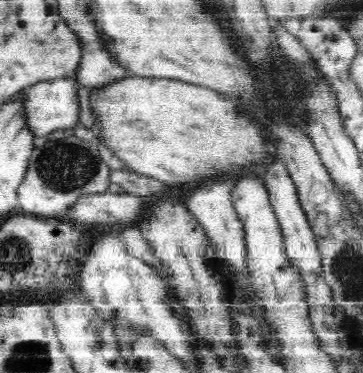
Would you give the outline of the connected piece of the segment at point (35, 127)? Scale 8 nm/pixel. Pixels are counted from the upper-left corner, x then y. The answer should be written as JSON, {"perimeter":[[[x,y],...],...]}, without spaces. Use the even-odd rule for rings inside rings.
{"perimeter":[[[56,79],[40,81],[27,86],[18,93],[17,107],[22,112],[22,120],[32,136],[44,137],[57,130],[73,129],[77,122],[79,101],[77,100],[76,79]]]}

